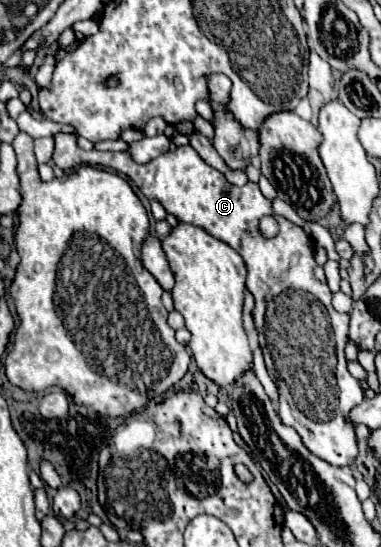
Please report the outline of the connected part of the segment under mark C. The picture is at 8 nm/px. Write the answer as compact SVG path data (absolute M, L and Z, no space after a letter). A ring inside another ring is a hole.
M56 134L56 148L54 148L54 164L60 170L70 170L78 164L92 164L92 166L106 166L116 172L126 174L148 200L158 200L168 214L174 214L180 222L194 224L204 228L214 238L232 246L246 262L248 280L246 286L256 298L254 322L260 336L260 346L264 352L266 368L274 384L278 386L278 416L284 426L292 426L300 436L304 446L316 454L318 458L326 460L332 466L352 466L358 456L356 432L354 422L348 418L352 406L364 400L364 390L360 382L350 376L344 358L344 344L348 336L348 314L340 314L332 308L332 292L326 284L314 278L314 242L312 238L296 224L286 220L284 216L276 216L280 232L276 238L264 238L258 232L258 222L262 216L272 214L272 202L262 196L256 182L246 182L246 186L230 186L224 176L208 166L192 146L178 146L174 152L164 152L158 158L150 160L148 164L136 164L126 152L96 152L96 150L82 150L76 144L76 134Z

